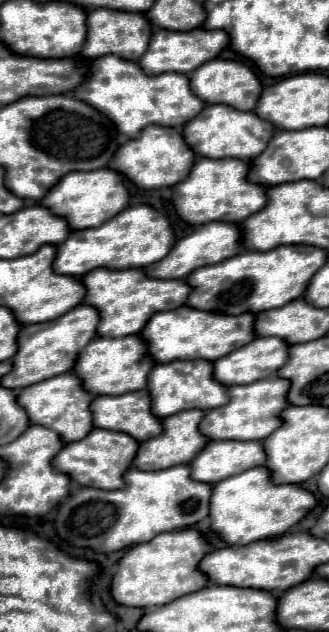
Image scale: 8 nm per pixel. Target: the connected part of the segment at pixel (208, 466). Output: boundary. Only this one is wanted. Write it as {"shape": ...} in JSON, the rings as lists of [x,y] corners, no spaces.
{"shape":[[[260,441],[252,443],[216,443],[208,445],[188,463],[192,479],[200,483],[214,485],[228,475],[246,471],[248,467],[258,467],[264,463],[264,447]]]}

